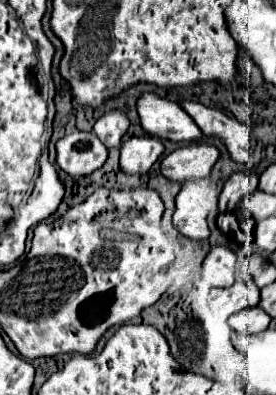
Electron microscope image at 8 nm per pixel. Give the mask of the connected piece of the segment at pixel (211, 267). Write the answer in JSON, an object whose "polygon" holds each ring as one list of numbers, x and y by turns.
{"polygon":[[215,246,203,262,203,278,217,288,227,288,235,282,239,270,237,254,227,246]]}

